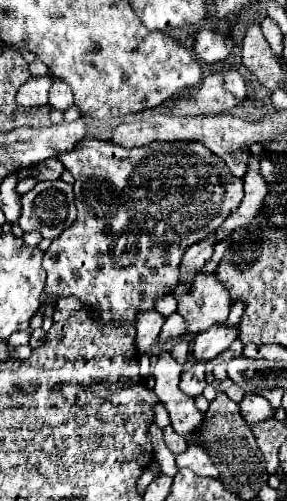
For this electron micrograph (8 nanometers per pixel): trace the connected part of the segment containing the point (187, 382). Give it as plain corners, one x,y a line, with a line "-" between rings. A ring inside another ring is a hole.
195,363
195,365
189,365
189,369
181,375
181,391
185,393
185,395
189,395
189,397
199,397
201,393
203,393
203,389
205,389
205,377
199,377
199,365

